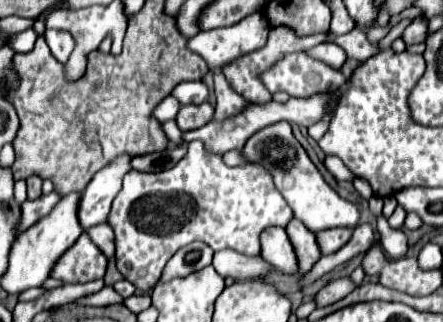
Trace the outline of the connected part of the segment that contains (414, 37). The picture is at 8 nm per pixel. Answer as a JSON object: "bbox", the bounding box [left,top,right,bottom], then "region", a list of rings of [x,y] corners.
{"bbox":[401,18,427,46],"region":[[[417,18],[413,24],[409,24],[405,28],[405,32],[401,34],[405,46],[411,46],[411,44],[421,44],[425,42],[427,38],[427,22],[423,22],[421,18]]]}

